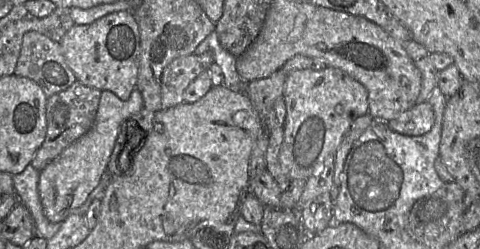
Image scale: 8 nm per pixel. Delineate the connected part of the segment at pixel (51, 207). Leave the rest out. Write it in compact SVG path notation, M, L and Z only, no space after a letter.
M135 88L127 101L122 101L111 91L101 91L99 106L95 121L90 130L78 140L68 146L63 152L50 162L39 173L38 191L45 217L52 223L62 223L75 209L80 207L90 193L99 185L104 174L107 173L107 165L112 154L122 122L132 115L140 112L143 108L141 92Z

